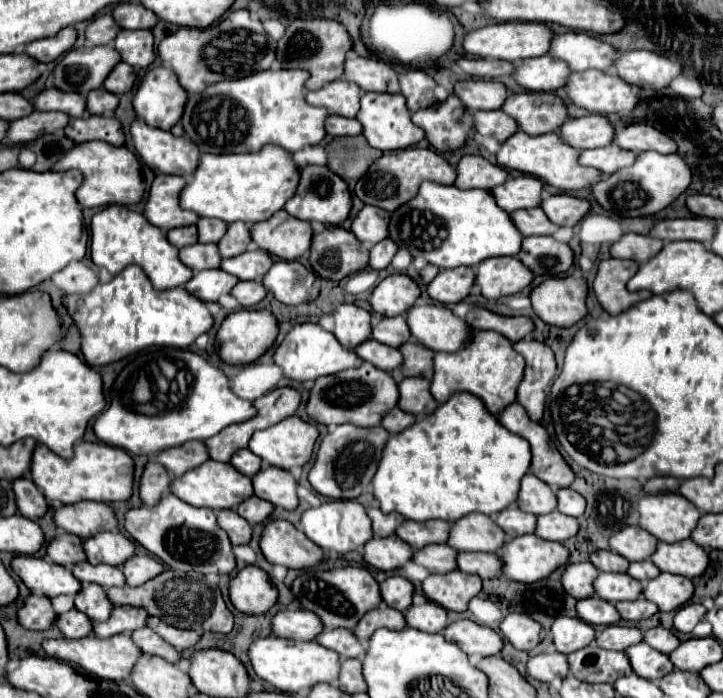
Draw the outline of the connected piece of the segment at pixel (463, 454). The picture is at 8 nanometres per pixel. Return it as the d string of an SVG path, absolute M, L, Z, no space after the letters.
M458 392L448 402L440 404L434 414L418 418L408 430L390 436L372 486L384 514L398 512L404 518L416 522L448 520L452 524L470 512L494 516L516 502L520 480L528 472L530 460L532 452L528 440L504 430L498 418L486 410L484 402L478 396Z

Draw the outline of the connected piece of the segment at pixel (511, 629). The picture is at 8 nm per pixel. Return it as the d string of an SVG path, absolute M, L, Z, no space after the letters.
M518 612L508 614L502 620L500 630L504 638L510 640L518 650L534 650L542 642L542 636L540 636L542 626L536 620L528 618L526 614L518 614Z

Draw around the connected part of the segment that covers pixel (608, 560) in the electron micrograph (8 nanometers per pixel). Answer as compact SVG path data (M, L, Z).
M598 550L596 554L590 556L590 562L600 572L626 572L628 566L630 566L630 562L624 556L616 554L612 550Z

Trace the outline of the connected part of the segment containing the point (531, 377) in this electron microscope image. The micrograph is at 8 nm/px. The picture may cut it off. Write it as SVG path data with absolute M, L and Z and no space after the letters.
M520 340L514 348L526 360L526 372L518 388L518 402L526 408L528 416L538 422L544 416L546 392L556 376L554 352L538 340Z

